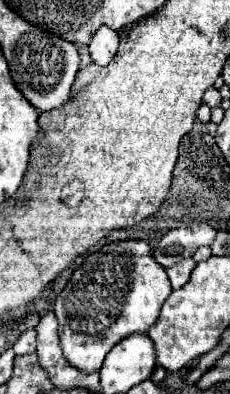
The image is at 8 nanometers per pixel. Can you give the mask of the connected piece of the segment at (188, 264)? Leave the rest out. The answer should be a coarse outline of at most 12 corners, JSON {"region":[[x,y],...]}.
{"region":[[195,260],[175,264],[167,270],[175,290],[189,282]]}

